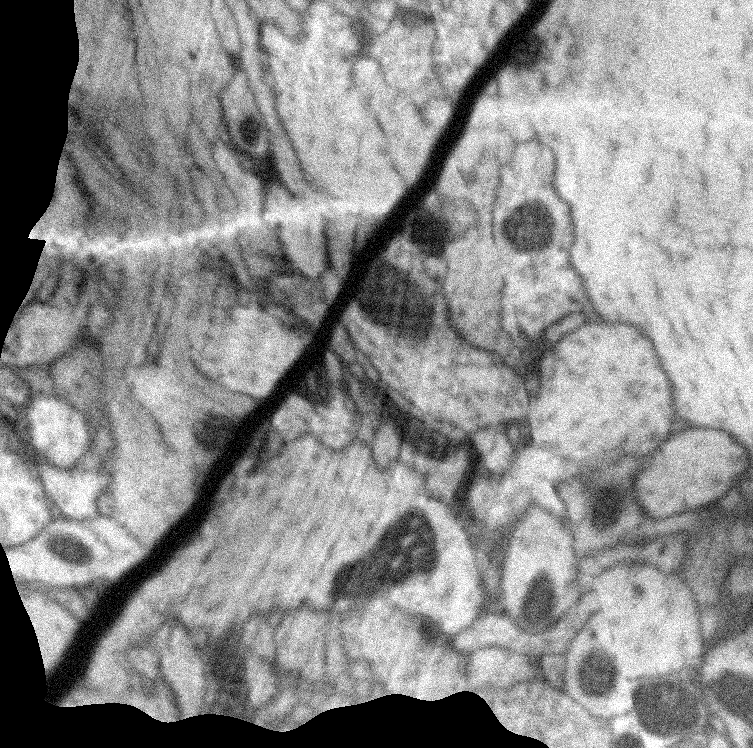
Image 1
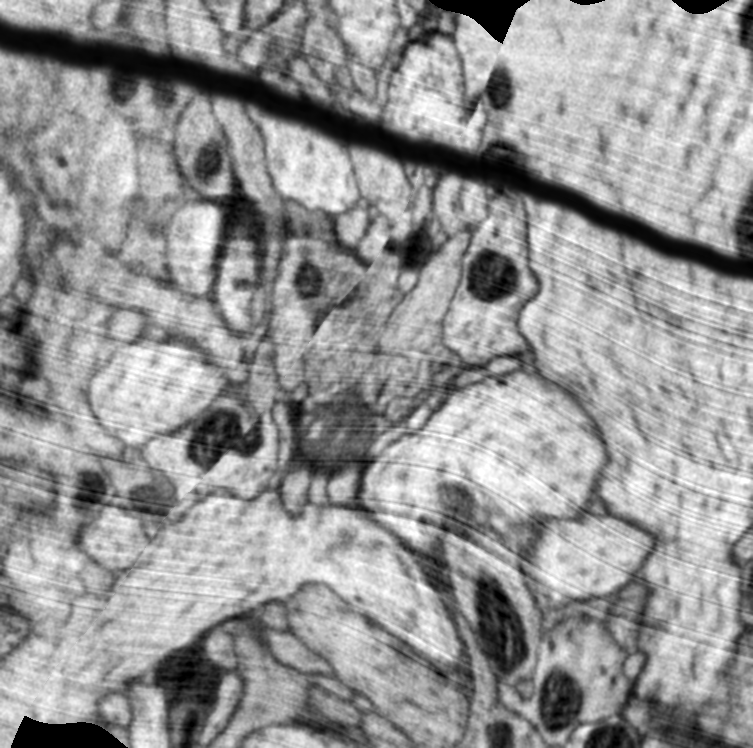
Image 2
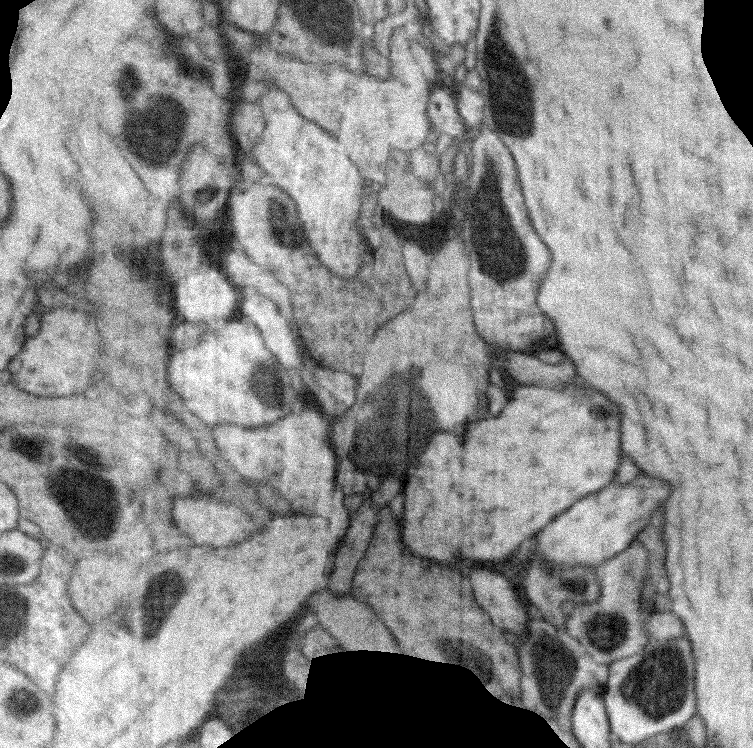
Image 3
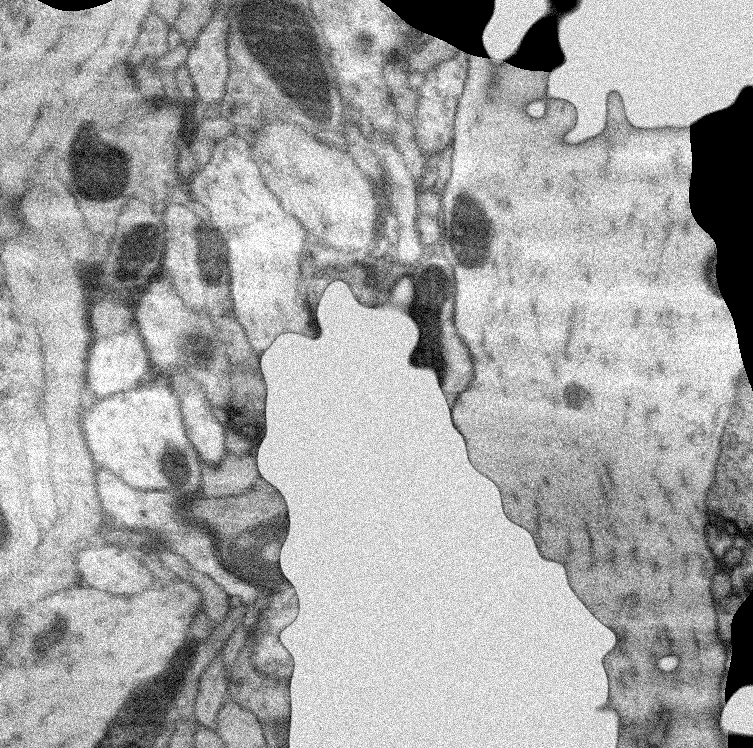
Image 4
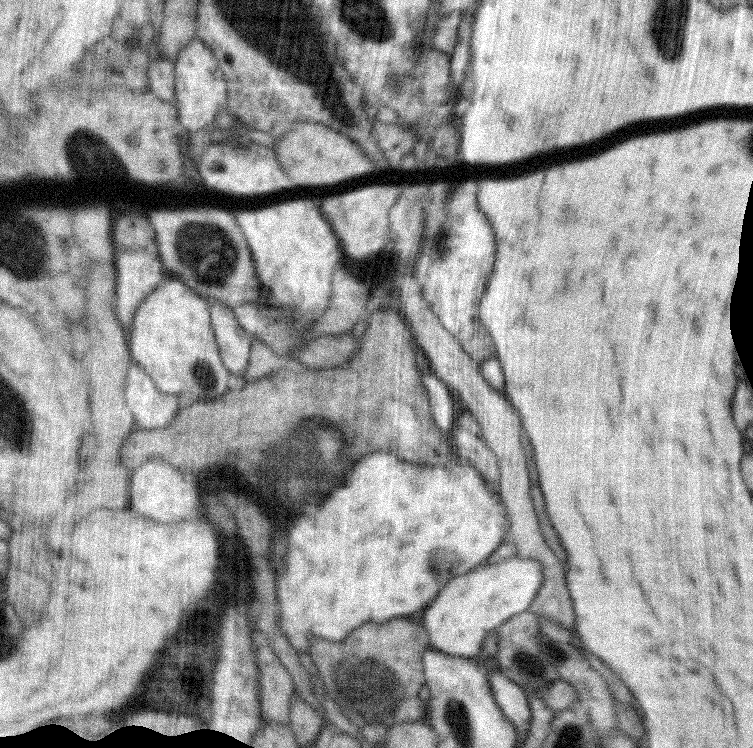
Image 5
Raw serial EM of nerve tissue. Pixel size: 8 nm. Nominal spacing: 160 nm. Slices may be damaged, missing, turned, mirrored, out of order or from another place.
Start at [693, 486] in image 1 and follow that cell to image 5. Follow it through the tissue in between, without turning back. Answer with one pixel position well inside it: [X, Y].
[473, 605]

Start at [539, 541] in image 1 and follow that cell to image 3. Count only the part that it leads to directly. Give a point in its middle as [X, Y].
[547, 588]

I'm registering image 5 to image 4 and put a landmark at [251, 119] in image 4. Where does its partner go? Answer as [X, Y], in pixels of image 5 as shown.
[250, 107]

